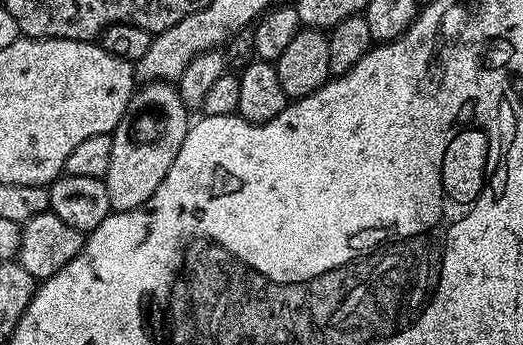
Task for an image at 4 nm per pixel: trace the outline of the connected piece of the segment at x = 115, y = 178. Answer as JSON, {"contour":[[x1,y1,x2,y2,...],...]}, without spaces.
{"contour":[[162,80,149,82,142,88,136,89,135,93,131,95,127,111,123,114,121,121,115,125,113,131,113,160,109,160,109,172,105,179,112,211,137,208,141,204,145,204,145,200,149,200,149,196,153,196,153,192,157,192,157,188,161,184,161,180,165,180,169,168,173,168,173,160,177,160,177,152,181,152,181,144,189,129,187,117,189,117,187,105,181,100,178,89,170,82]]}

